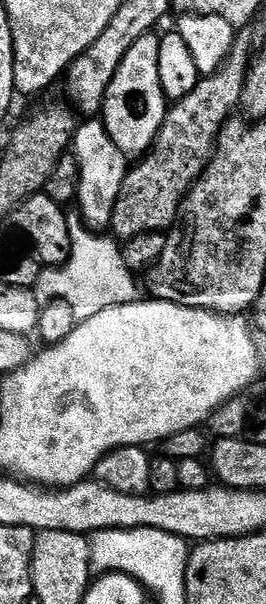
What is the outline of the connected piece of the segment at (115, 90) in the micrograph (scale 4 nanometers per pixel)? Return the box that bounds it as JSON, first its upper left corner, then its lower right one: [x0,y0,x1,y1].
[100,34,168,158]

